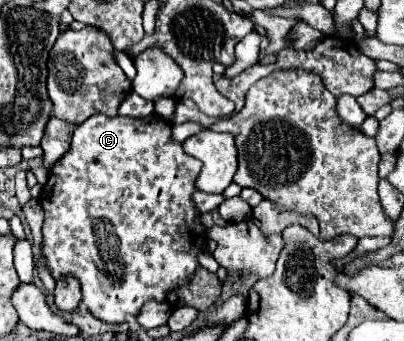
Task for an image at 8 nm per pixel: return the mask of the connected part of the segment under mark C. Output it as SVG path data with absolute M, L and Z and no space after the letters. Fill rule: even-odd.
M102 114L90 116L86 122L82 122L80 126L74 128L70 150L54 164L54 168L50 168L50 178L48 178L46 186L40 192L38 202L42 204L44 214L46 214L44 228L42 228L42 234L44 234L42 252L46 256L48 270L52 272L54 278L64 278L68 274L76 276L80 280L80 286L82 286L84 306L96 318L100 318L104 322L124 322L126 314L136 316L138 310L146 302L150 302L150 300L164 302L166 294L170 290L178 288L178 286L188 284L190 278L192 278L192 274L194 274L194 270L200 266L198 264L198 254L204 252L204 246L206 246L206 228L200 224L200 214L194 208L194 202L192 202L190 196L196 190L194 182L196 182L198 172L202 170L202 162L196 160L196 158L192 158L192 156L188 156L182 150L182 144L174 142L170 136L172 136L172 124L166 122L166 120L162 120L162 118L158 118L158 116L154 116L154 114L148 116L148 118L128 118L128 116L108 118L108 116L102 116Z

